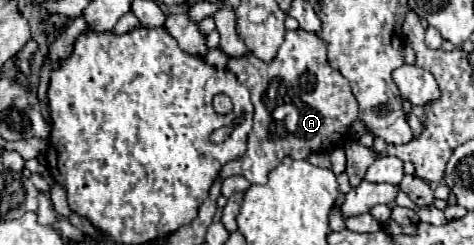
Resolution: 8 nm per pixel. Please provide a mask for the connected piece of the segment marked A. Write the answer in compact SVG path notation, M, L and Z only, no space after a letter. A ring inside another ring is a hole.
M305 29L285 31L283 45L273 61L265 63L265 61L257 59L253 53L245 53L243 57L237 57L237 59L229 57L227 67L251 91L251 101L255 105L255 117L253 117L253 129L249 133L247 153L241 159L231 161L221 169L219 177L223 177L223 179L227 179L231 175L243 175L247 181L263 185L263 183L267 183L267 173L283 157L307 159L311 153L317 153L317 151L331 153L333 149L341 147L349 135L351 125L357 119L357 101L351 91L351 85L337 69L329 67L327 43L317 33L311 33Z

